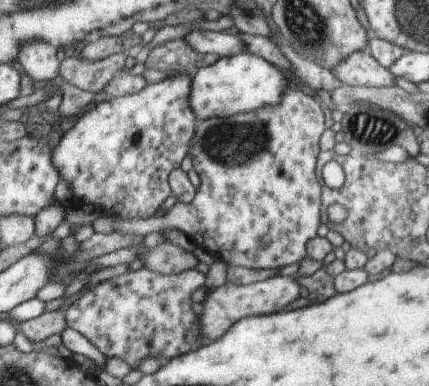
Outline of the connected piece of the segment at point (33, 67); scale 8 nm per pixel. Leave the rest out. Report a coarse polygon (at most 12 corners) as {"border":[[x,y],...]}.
{"border":[[24,43],[17,61],[36,86],[60,81],[57,48]]}

